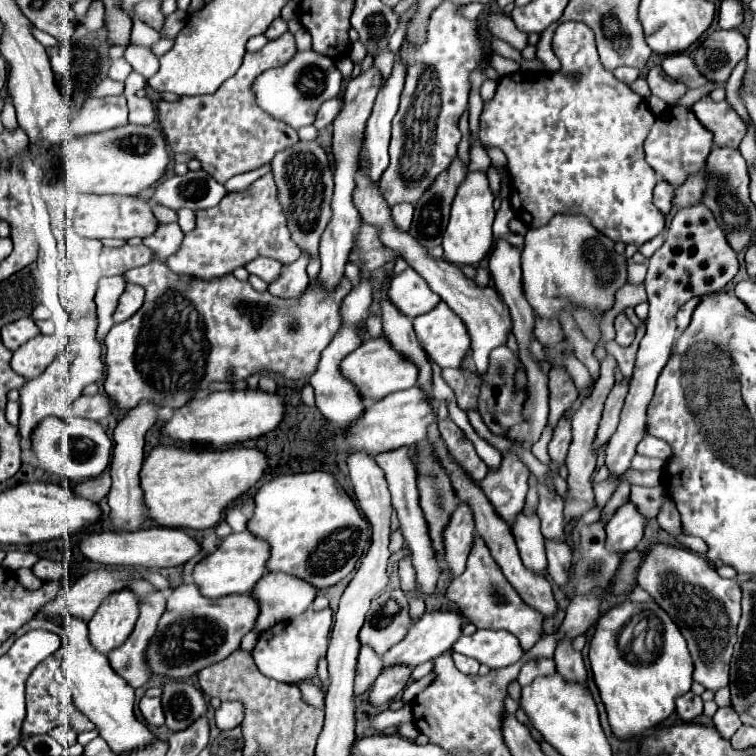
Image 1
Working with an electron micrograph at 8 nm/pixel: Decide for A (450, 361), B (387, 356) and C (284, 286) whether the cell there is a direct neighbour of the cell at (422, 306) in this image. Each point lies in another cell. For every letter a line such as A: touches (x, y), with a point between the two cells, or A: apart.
A: touches (427, 311)
B: apart
C: apart

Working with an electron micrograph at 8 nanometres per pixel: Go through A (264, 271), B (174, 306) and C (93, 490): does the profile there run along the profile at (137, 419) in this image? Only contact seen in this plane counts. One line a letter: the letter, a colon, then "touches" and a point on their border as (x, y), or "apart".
A: apart
B: touches (147, 403)
C: touches (111, 481)

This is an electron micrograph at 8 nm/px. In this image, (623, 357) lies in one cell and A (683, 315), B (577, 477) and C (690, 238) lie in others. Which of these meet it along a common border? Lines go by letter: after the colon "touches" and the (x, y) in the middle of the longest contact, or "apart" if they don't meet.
A: apart
B: touches (614, 357)
C: touches (637, 351)

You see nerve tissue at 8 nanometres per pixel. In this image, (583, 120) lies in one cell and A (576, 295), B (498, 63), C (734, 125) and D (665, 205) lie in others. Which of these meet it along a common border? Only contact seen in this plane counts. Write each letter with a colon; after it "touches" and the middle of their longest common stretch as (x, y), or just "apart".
A: touches (582, 215)
B: touches (510, 73)
C: apart
D: touches (654, 202)

